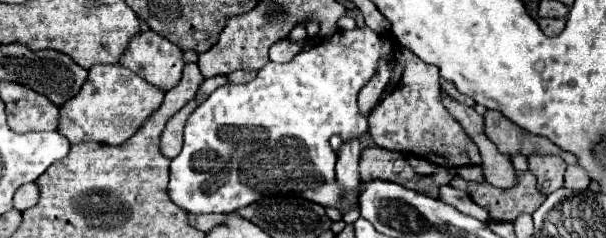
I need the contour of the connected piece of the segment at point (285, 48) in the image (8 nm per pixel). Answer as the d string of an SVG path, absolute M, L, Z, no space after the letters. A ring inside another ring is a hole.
M279 41L271 47L271 61L277 61L277 63L285 63L289 61L289 57L293 57L295 53L299 53L303 49L305 41L301 43L289 43L289 41Z

